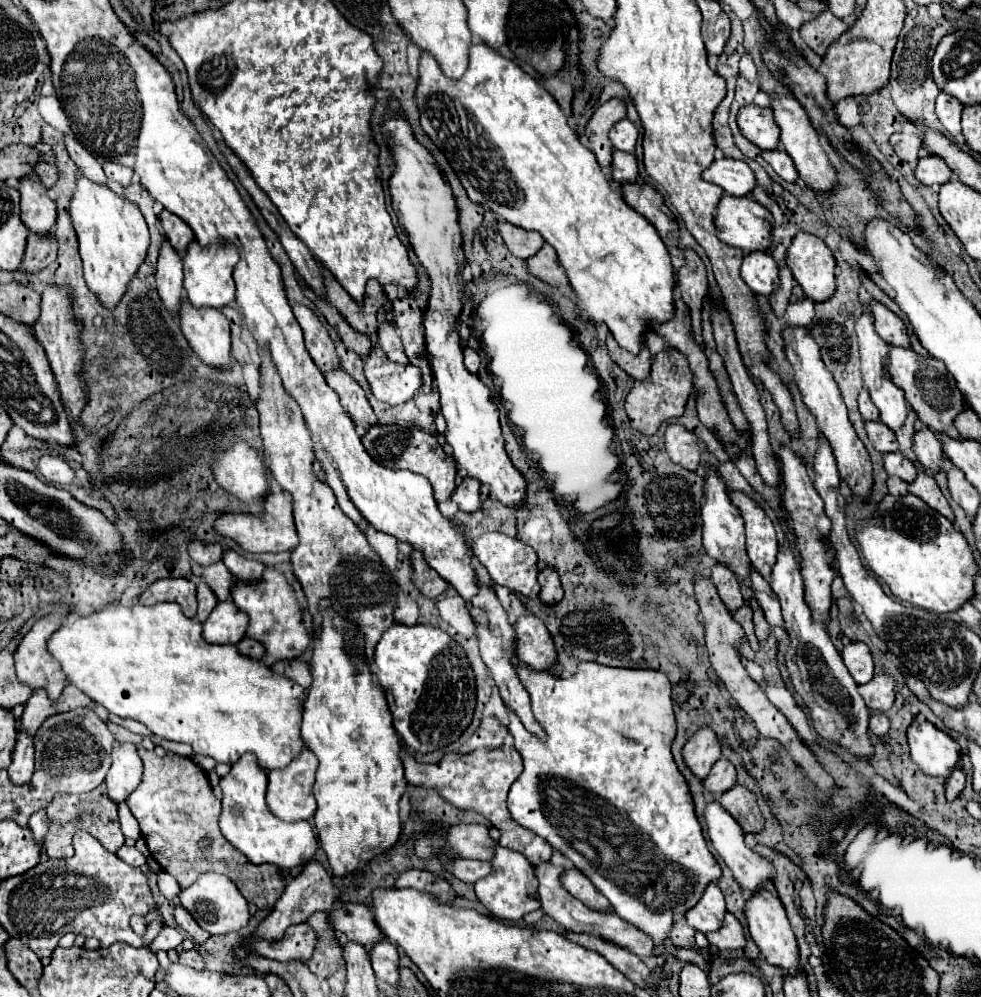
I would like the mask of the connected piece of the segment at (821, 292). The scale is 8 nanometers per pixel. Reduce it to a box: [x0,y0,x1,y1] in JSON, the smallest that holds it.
[786,234,836,302]

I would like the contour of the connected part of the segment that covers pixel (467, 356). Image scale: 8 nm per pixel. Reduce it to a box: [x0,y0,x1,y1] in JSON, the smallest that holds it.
[464,348,480,372]

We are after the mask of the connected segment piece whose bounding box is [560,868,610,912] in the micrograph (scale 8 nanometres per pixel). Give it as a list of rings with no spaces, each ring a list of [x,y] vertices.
[[[576,868],[564,870],[564,874],[560,876],[560,882],[574,898],[584,902],[588,908],[598,910],[598,912],[610,910],[604,894],[600,894],[600,890],[596,890],[596,886],[592,886],[592,882],[588,882],[588,878],[584,874],[580,874],[580,870],[576,870]]]

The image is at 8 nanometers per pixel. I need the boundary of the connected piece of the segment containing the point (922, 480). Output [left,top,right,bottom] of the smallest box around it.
[908,472,954,520]

